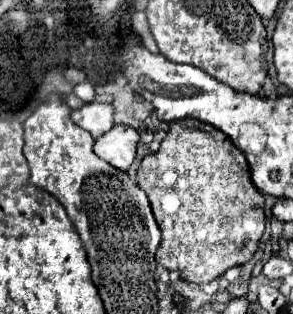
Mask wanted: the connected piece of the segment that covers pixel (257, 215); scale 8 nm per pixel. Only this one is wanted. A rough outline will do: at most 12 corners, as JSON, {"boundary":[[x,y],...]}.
{"boundary":[[171,122],[137,178],[155,256],[205,284],[253,258],[265,200],[221,130]]}

